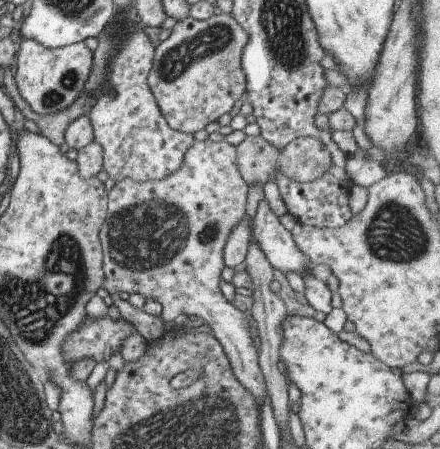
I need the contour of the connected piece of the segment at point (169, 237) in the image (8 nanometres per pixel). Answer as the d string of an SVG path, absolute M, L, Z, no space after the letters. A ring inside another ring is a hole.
M204 140L204 141L202 141L202 142L197 142L197 141L194 141L194 142L193 142L193 143L192 143L192 144L191 144L191 145L190 145L190 148L189 148L189 149L188 149L188 150L187 150L187 151L186 151L186 152L185 152L185 153L184 153L184 156L183 156L183 161L182 161L182 162L181 162L181 165L180 165L180 166L179 166L179 167L178 167L178 169L176 169L176 170L175 170L175 171L174 171L174 172L173 172L173 173L172 173L172 174L170 174L170 175L168 175L168 176L165 176L165 177L164 177L164 178L163 178L163 179L162 179L162 180L147 180L147 181L133 181L133 180L121 180L121 181L118 181L118 182L116 182L116 183L115 183L115 185L114 185L114 186L113 186L113 187L112 187L112 189L110 189L110 191L108 191L108 192L107 192L107 213L106 213L106 218L105 218L105 221L104 221L104 222L103 222L103 225L102 225L102 226L101 226L101 227L100 227L100 230L99 230L99 241L100 241L100 242L101 242L101 249L102 249L102 256L103 256L103 283L102 283L102 286L101 286L101 287L102 287L102 288L103 288L103 289L104 289L104 290L106 290L106 291L107 291L107 292L108 292L108 294L114 294L114 293L117 293L117 294L118 294L118 293L127 293L127 294L128 294L128 296L129 296L129 295L132 295L132 294L135 294L135 293L137 293L137 294L140 294L140 295L142 295L142 296L143 296L143 297L144 297L144 298L145 298L145 299L146 299L146 300L147 300L147 299L153 299L153 300L156 300L156 301L157 301L157 302L158 302L158 303L160 303L160 305L161 305L161 306L162 306L162 314L161 314L161 316L160 316L160 318L159 318L159 319L160 319L160 320L161 320L161 322L162 322L162 323L164 323L164 324L167 324L167 323L172 323L172 321L173 321L173 320L175 320L175 318L176 318L176 317L177 317L177 316L178 316L178 315L179 315L179 314L182 314L182 315L186 315L186 316L188 316L188 317L190 317L190 318L191 318L191 316L194 316L194 318L195 318L195 317L198 317L198 318L199 318L199 319L200 319L200 320L202 320L202 321L204 321L204 328L206 328L206 329L207 329L207 330L208 330L208 332L209 332L209 333L210 333L210 334L211 334L211 335L212 335L212 336L213 336L213 337L214 337L214 338L215 338L215 339L216 339L216 341L218 341L218 344L219 344L219 345L220 345L220 346L221 346L221 347L222 347L222 350L223 350L223 351L224 351L224 356L225 356L225 357L226 357L226 358L227 358L227 359L228 359L228 362L229 362L229 365L230 365L230 368L231 368L231 371L232 371L232 374L233 374L233 375L234 375L234 378L235 378L235 379L236 379L236 380L237 380L237 381L238 381L238 382L240 382L240 383L241 383L241 385L242 385L242 386L243 386L243 387L244 387L244 388L245 388L245 389L246 389L246 390L247 390L247 391L248 391L248 392L249 392L249 393L250 393L250 394L251 394L251 395L252 395L252 396L253 396L253 397L254 397L254 398L255 398L255 399L256 399L256 400L257 400L257 404L258 404L258 405L259 405L259 409L260 409L260 404L261 404L261 401L262 401L262 398L263 398L263 395L264 395L264 394L265 394L265 393L266 393L266 391L265 391L265 382L264 382L264 381L263 381L263 378L262 378L262 375L261 375L261 372L260 372L260 369L259 369L259 364L258 364L258 355L257 355L257 350L256 350L256 347L254 347L254 343L252 343L252 341L253 341L253 339L252 339L252 337L250 337L250 327L248 327L248 321L246 321L246 317L245 317L245 313L242 313L242 312L240 312L240 311L238 311L238 309L236 309L236 307L235 307L235 306L233 306L233 305L232 305L232 304L231 304L231 303L228 303L228 302L227 302L227 301L226 301L226 299L224 299L224 297L223 297L223 296L222 296L222 293L221 293L221 292L220 292L220 287L219 287L219 283L220 283L220 280L221 280L221 279L220 279L220 275L221 275L221 273L222 273L222 269L223 269L223 268L224 268L224 267L225 267L225 266L224 266L224 265L223 265L223 248L224 248L224 247L225 247L225 242L226 242L226 239L228 239L228 235L229 235L229 234L230 234L230 233L231 233L231 232L232 232L232 229L235 229L235 228L236 228L236 227L237 227L237 226L238 226L238 225L239 225L239 224L240 224L240 223L241 223L241 222L242 222L242 221L243 221L243 220L244 220L244 219L245 219L245 217L248 217L248 216L247 216L247 215L246 215L246 196L247 196L247 190L248 190L248 188L249 188L249 186L248 186L248 185L247 185L247 182L246 182L246 181L245 181L245 179L244 179L244 178L242 178L242 177L241 177L241 176L240 176L240 173L239 173L239 172L238 172L238 169L237 169L237 152L236 152L236 149L235 149L235 147L233 147L233 146L232 146L232 145L229 145L229 144L228 144L228 143L226 143L226 142L225 142L225 141L224 141L224 140L222 140L222 141L220 141L220 142L218 142L218 143L214 143L214 141L209 141L209 140Z

